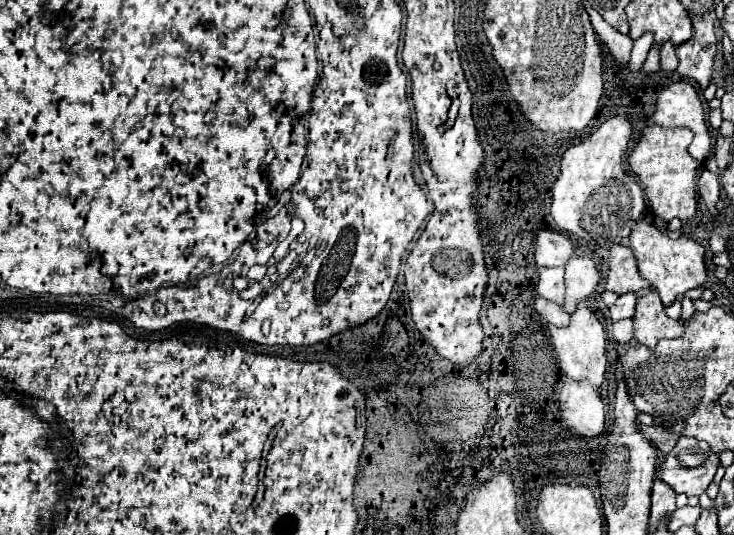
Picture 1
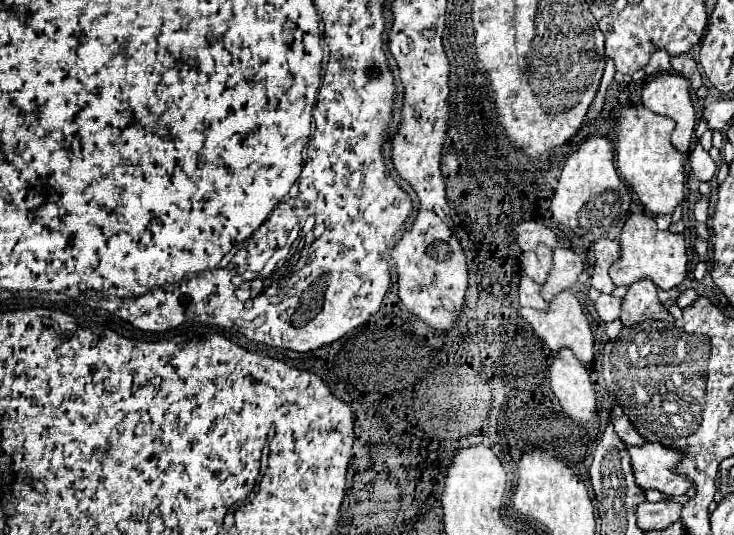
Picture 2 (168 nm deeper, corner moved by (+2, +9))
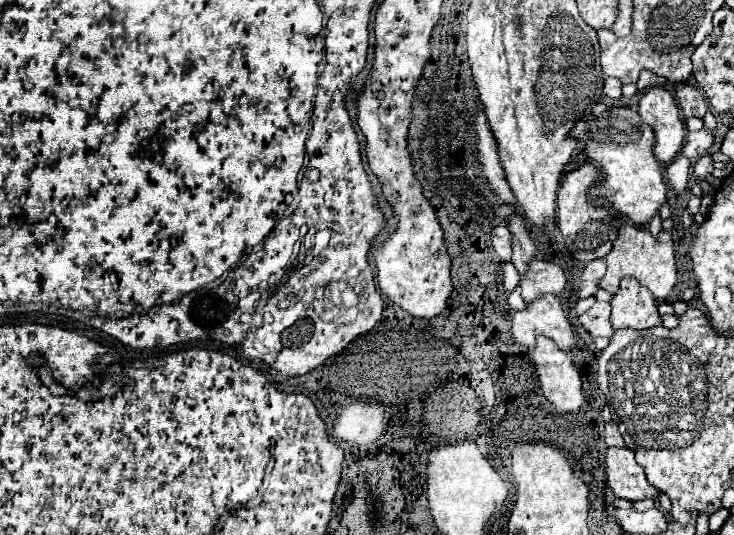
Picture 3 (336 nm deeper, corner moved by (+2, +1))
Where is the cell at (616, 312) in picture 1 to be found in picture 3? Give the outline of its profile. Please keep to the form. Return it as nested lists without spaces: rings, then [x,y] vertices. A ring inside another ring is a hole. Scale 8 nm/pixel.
[[[595,302],[591,310],[587,310],[585,314],[579,316],[579,322],[591,336],[607,336],[609,338],[615,332],[609,322],[609,314],[611,314],[609,302]]]

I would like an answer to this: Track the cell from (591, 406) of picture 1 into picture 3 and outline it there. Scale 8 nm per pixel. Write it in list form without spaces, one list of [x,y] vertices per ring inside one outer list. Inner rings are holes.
[[[545,336],[537,337],[537,343],[529,354],[535,364],[543,396],[559,410],[577,410],[583,404],[583,386],[571,356]]]

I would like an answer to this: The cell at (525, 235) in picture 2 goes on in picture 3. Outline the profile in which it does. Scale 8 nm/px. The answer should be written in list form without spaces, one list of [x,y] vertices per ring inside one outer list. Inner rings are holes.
[[[499,224],[493,230],[493,248],[503,262],[509,262],[513,256],[513,234],[507,224]]]

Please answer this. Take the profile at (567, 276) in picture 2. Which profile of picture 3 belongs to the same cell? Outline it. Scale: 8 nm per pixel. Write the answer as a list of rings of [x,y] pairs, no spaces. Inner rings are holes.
[[[535,260],[527,276],[521,278],[523,300],[533,302],[545,294],[559,296],[567,286],[565,270],[551,260]]]

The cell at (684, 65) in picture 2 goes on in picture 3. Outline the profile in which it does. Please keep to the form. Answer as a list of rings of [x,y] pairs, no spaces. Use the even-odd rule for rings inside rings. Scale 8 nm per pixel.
[[[679,82],[675,84],[675,98],[683,110],[683,118],[691,118],[691,116],[705,116],[707,112],[707,100],[703,96],[703,92],[689,84],[689,82]]]

